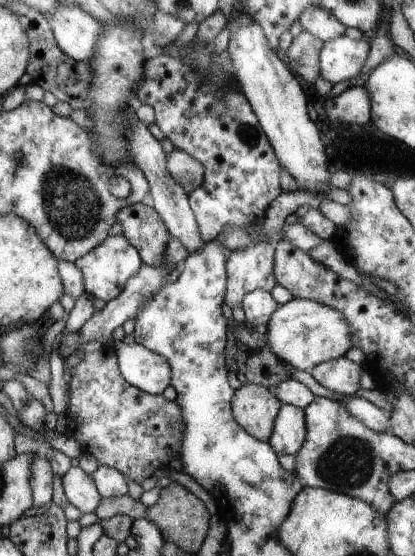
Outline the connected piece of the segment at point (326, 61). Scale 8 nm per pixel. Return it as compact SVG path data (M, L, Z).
M346 35L323 43L318 64L318 76L333 86L358 76L366 64L369 43L366 40L352 40Z

